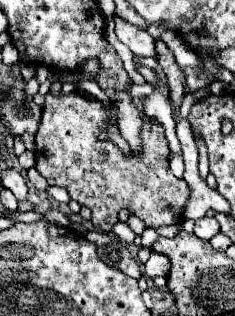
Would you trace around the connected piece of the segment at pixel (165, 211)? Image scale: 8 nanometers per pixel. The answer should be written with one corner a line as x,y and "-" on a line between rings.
51,93
45,99
43,107
43,119
39,125
39,131
35,135
35,157
37,157
37,171
47,179
49,185
59,185
67,189
71,199
75,199
79,205
85,205
91,209
93,217
91,223
95,229
109,233
113,231
113,225
119,221
119,211
129,209
133,215
137,215
147,227
163,227
163,225
181,225
183,221
183,211
187,205
187,199
191,195
191,189
185,179
177,179
171,169
169,169
169,141
165,137
165,129
157,119
147,117
145,107
143,107
143,97
133,99
135,107
141,111
141,151
131,151
125,155
119,151
115,143
109,139
99,139
99,135
105,131
105,127
117,125
117,109
115,105
105,107
99,99
89,99
79,93
69,93
69,95
59,95
53,97

